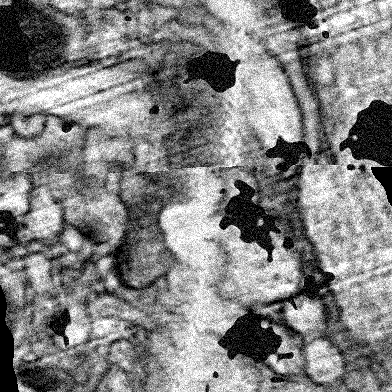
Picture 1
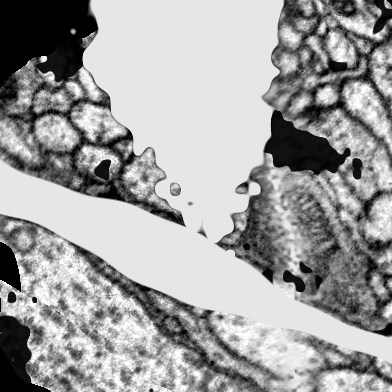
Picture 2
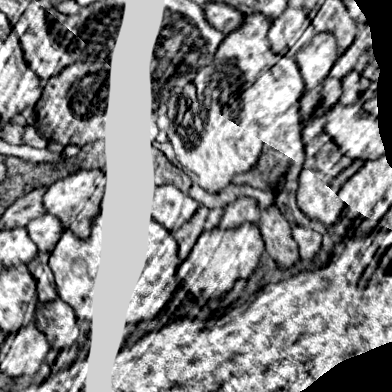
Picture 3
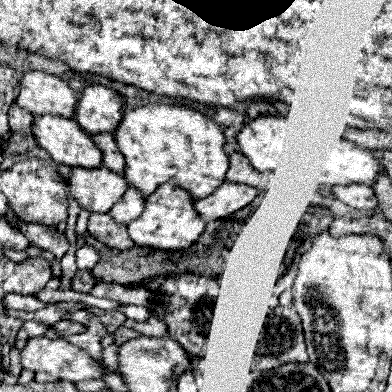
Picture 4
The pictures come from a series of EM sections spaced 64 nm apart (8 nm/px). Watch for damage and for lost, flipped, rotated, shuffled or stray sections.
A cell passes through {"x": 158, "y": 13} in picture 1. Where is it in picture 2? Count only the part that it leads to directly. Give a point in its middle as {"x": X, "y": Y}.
{"x": 391, "y": 313}

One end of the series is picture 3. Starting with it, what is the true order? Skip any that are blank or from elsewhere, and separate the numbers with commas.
3, 4, 1, 2

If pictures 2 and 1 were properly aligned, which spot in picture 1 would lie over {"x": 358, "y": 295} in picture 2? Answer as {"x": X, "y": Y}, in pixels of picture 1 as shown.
{"x": 179, "y": 61}

